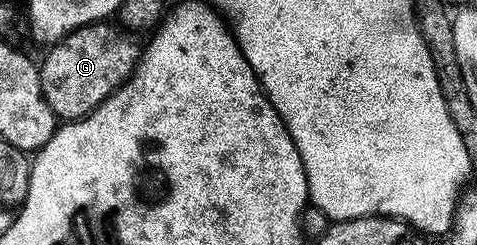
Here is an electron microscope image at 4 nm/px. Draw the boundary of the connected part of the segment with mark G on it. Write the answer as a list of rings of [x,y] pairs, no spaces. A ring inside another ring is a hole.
[[[96,23],[65,34],[44,52],[43,61],[38,62],[41,91],[60,122],[87,117],[129,80],[141,56],[141,45],[134,40],[138,41],[118,24]]]

